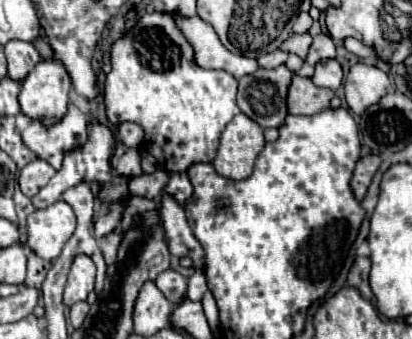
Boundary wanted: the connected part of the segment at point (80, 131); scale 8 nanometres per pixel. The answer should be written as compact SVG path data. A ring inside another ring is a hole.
M70 102L68 112L60 122L48 128L42 122L32 120L32 124L22 132L22 138L32 152L44 156L44 160L59 170L68 150L76 150L88 142L88 120L80 108Z

